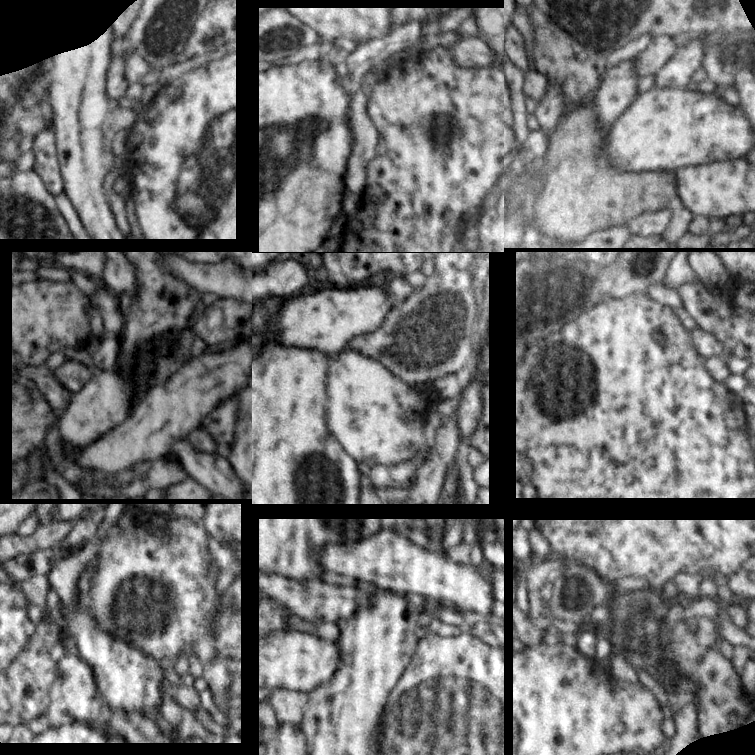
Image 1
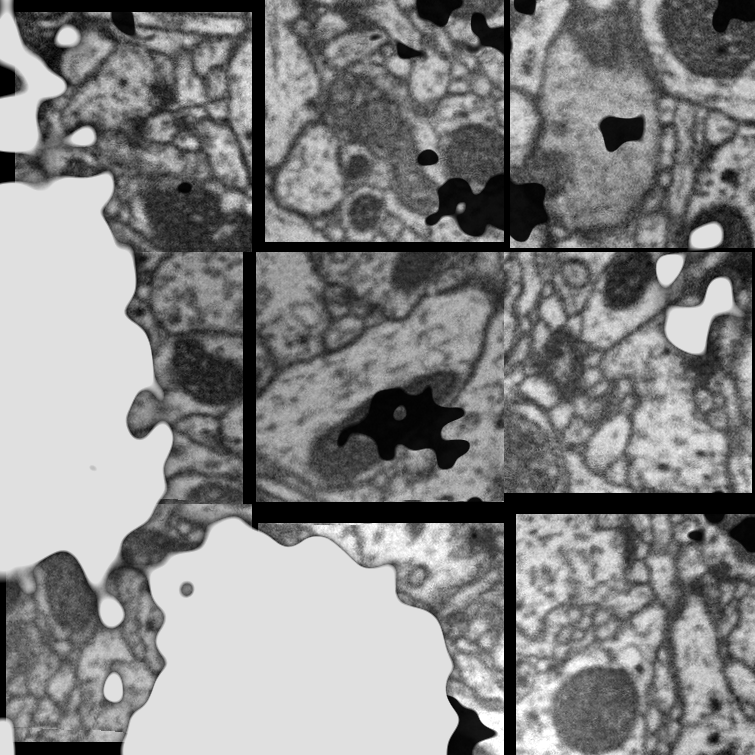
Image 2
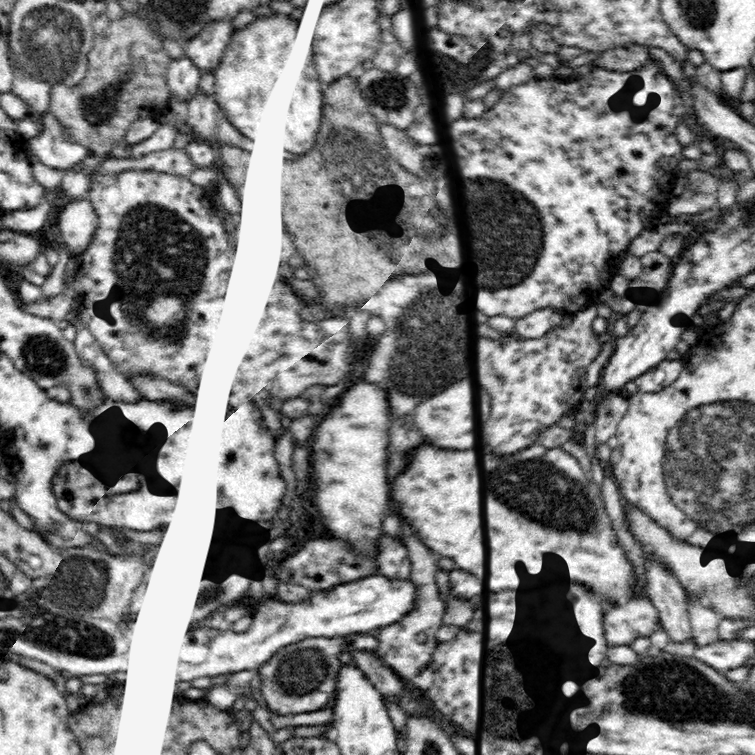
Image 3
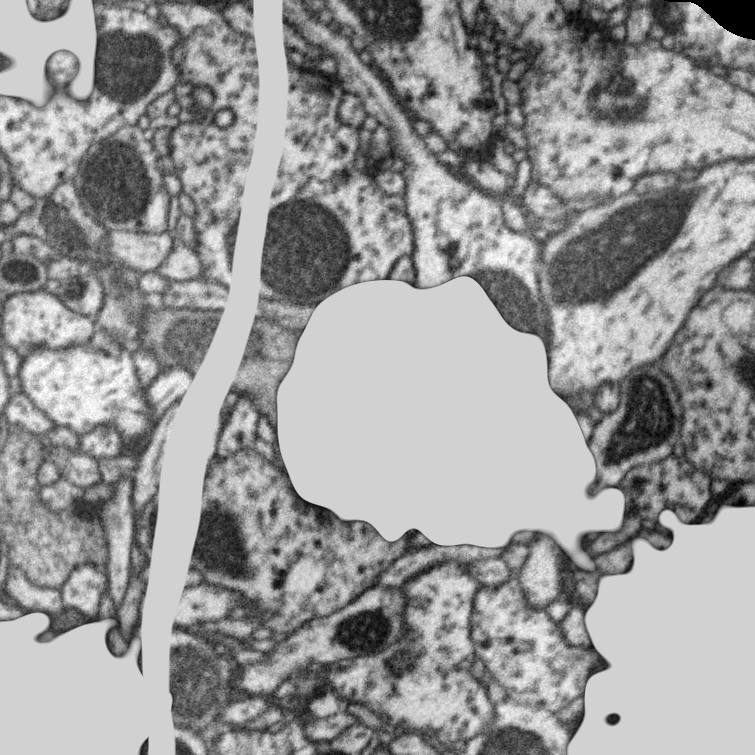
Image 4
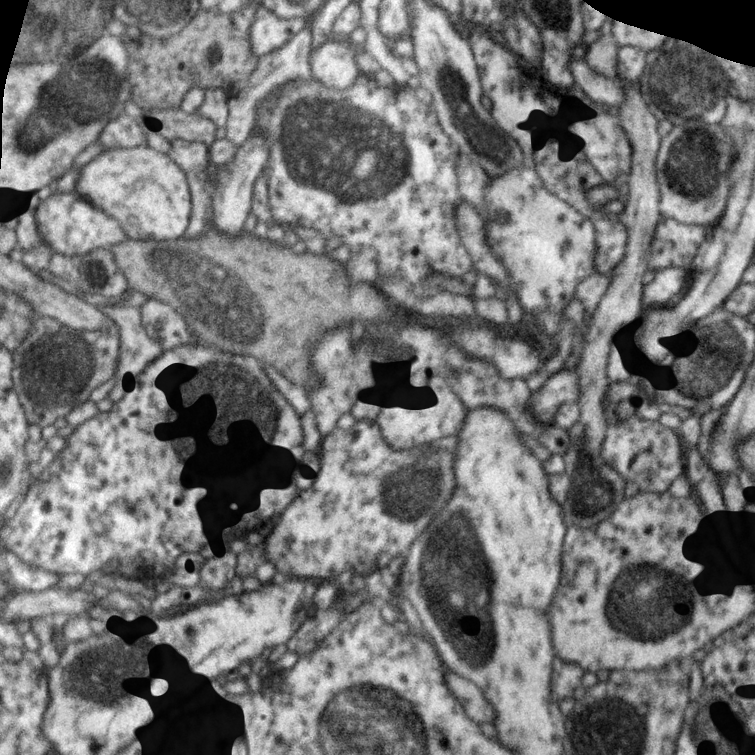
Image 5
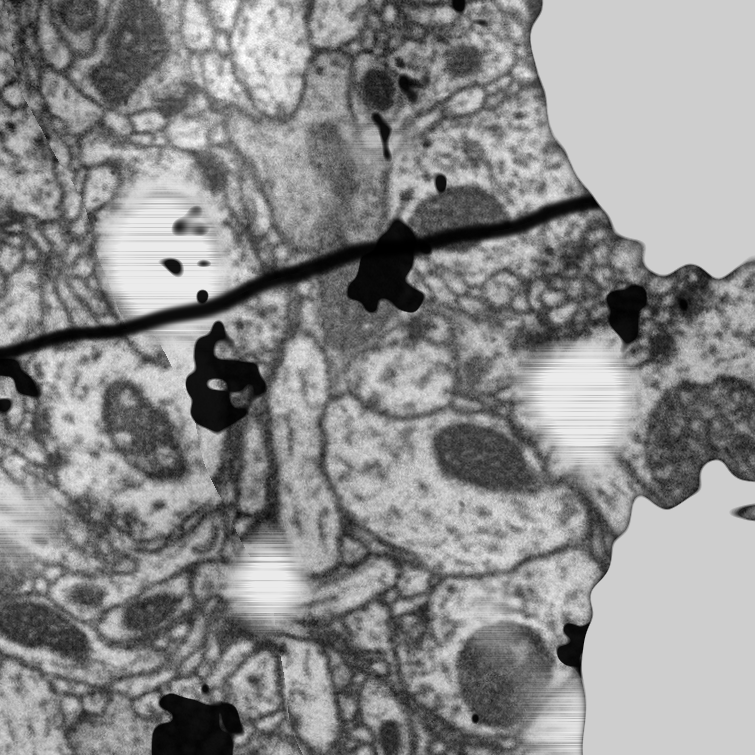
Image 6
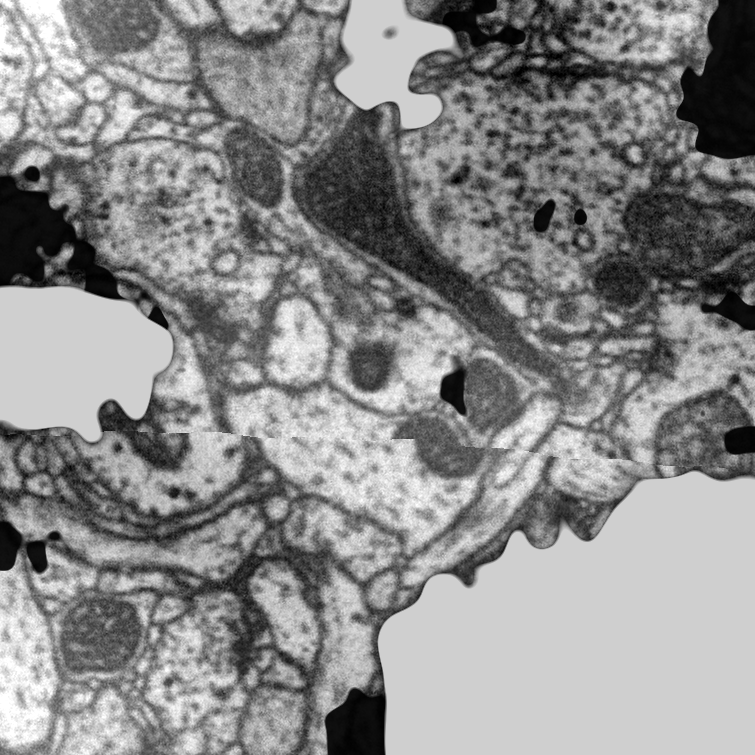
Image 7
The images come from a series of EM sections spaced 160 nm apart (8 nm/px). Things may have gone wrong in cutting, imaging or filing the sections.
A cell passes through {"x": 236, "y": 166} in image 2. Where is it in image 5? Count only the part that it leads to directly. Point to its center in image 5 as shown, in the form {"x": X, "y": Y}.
{"x": 125, "y": 132}

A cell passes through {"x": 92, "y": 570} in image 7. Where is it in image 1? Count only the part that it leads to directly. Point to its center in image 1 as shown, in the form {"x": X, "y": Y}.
{"x": 46, "y": 165}

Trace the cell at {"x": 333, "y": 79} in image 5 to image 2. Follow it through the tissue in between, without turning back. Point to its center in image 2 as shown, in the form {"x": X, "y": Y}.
{"x": 608, "y": 443}

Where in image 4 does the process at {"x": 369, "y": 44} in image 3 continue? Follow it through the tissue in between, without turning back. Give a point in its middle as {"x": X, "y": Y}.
{"x": 40, "y": 317}

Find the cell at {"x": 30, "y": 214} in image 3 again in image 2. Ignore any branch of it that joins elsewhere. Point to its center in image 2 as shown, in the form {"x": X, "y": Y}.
{"x": 86, "y": 47}

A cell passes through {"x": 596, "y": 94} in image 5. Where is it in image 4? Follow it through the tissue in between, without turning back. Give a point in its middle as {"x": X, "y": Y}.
{"x": 413, "y": 744}

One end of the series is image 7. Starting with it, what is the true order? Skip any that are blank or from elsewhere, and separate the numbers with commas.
7, 1, 6, 3, 5, 4, 2

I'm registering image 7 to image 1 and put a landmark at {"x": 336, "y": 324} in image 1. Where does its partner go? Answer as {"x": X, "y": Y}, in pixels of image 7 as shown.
{"x": 305, "y": 379}

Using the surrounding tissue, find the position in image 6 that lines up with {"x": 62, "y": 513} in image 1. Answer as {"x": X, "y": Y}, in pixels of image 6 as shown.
{"x": 384, "y": 700}

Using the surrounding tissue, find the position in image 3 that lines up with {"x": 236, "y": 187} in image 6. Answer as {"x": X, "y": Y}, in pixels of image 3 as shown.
{"x": 220, "y": 191}

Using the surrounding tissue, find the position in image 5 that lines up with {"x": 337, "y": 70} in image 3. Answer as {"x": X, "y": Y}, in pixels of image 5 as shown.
{"x": 86, "y": 233}

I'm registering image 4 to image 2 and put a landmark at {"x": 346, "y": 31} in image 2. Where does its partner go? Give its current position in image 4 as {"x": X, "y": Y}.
{"x": 194, "y": 347}

